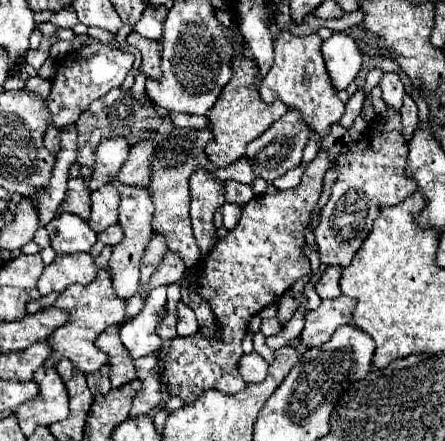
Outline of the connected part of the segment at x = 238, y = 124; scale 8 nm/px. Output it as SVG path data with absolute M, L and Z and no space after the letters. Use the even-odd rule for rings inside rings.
M234 57L230 61L232 67L232 79L228 85L222 89L214 109L210 109L208 117L208 127L214 135L214 139L206 145L206 155L216 167L228 167L236 159L240 159L246 153L246 145L260 137L276 119L280 119L288 109L282 103L272 103L264 105L260 95L258 95L258 85L254 85L254 77L258 73L258 67L252 59L246 57Z

